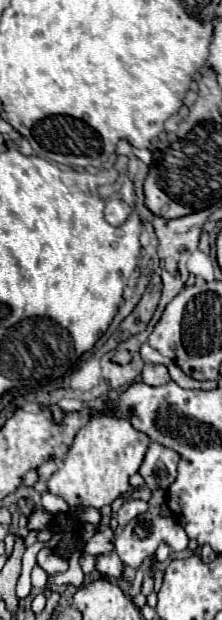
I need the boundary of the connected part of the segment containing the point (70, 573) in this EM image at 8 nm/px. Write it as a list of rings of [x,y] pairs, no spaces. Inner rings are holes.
[[[72,555],[72,557],[68,559],[68,571],[66,571],[66,573],[56,573],[56,575],[54,575],[54,583],[58,583],[58,585],[74,585],[74,587],[80,587],[80,585],[82,585],[84,573],[82,573],[82,569],[80,569],[78,557],[80,557],[80,555]]]

